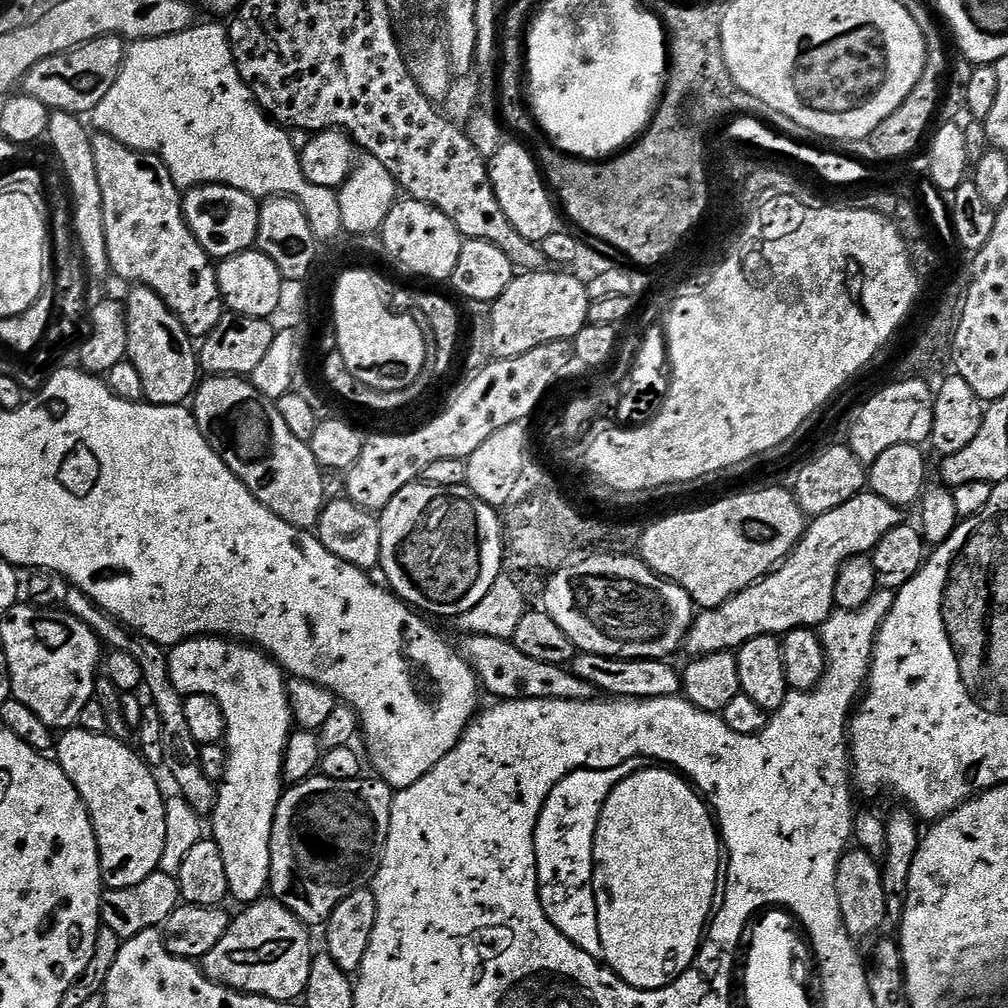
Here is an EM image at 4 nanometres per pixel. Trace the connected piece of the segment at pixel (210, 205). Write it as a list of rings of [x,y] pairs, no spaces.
[[[198,184],[187,189],[182,203],[185,226],[212,258],[247,252],[256,244],[260,209],[257,197],[225,184]]]

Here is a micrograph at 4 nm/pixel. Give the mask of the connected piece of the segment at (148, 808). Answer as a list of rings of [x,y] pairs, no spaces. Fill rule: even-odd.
[[[79,726],[61,731],[54,744],[55,763],[68,783],[76,789],[76,794],[88,813],[92,839],[96,842],[96,853],[100,855],[100,879],[105,889],[138,886],[161,867],[160,859],[164,860],[166,856],[164,799],[160,797],[152,768],[133,749],[132,752],[122,741],[115,740],[112,734],[87,732]]]

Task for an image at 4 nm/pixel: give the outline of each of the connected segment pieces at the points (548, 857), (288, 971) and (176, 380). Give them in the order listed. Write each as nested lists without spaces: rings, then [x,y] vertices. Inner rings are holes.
[[[635,756],[632,759],[624,760],[620,764],[616,764],[610,768],[592,768],[592,769],[580,769],[578,771],[571,772],[566,778],[557,782],[554,786],[554,790],[546,798],[546,802],[543,804],[542,811],[539,815],[539,821],[532,820],[532,884],[536,884],[536,908],[540,908],[540,916],[544,916],[544,920],[548,920],[548,928],[555,927],[559,932],[565,932],[568,935],[577,935],[577,930],[590,930],[590,932],[596,932],[599,928],[600,918],[598,914],[598,900],[597,891],[595,886],[596,880],[596,837],[599,833],[600,816],[602,814],[602,808],[605,806],[610,794],[614,788],[628,776],[638,771],[643,764],[646,764],[645,759],[640,756]]]
[[[261,898],[247,905],[222,934],[212,950],[202,958],[202,971],[215,984],[250,992],[271,1000],[299,1001],[308,986],[314,955],[309,929],[274,898]]]
[[[143,286],[129,288],[132,289],[128,292],[128,300],[126,299],[126,360],[134,366],[134,370],[138,370],[144,391],[143,399],[150,404],[183,405],[195,393],[198,383],[198,360],[194,355],[194,348],[188,345],[189,333],[180,317],[157,292]]]

